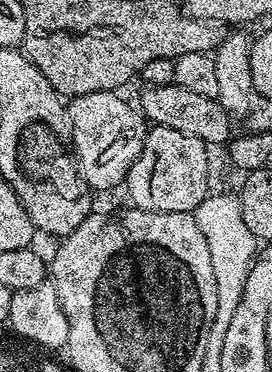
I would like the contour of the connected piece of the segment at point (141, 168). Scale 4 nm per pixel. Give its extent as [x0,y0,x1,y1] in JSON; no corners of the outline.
[127,125,211,213]

